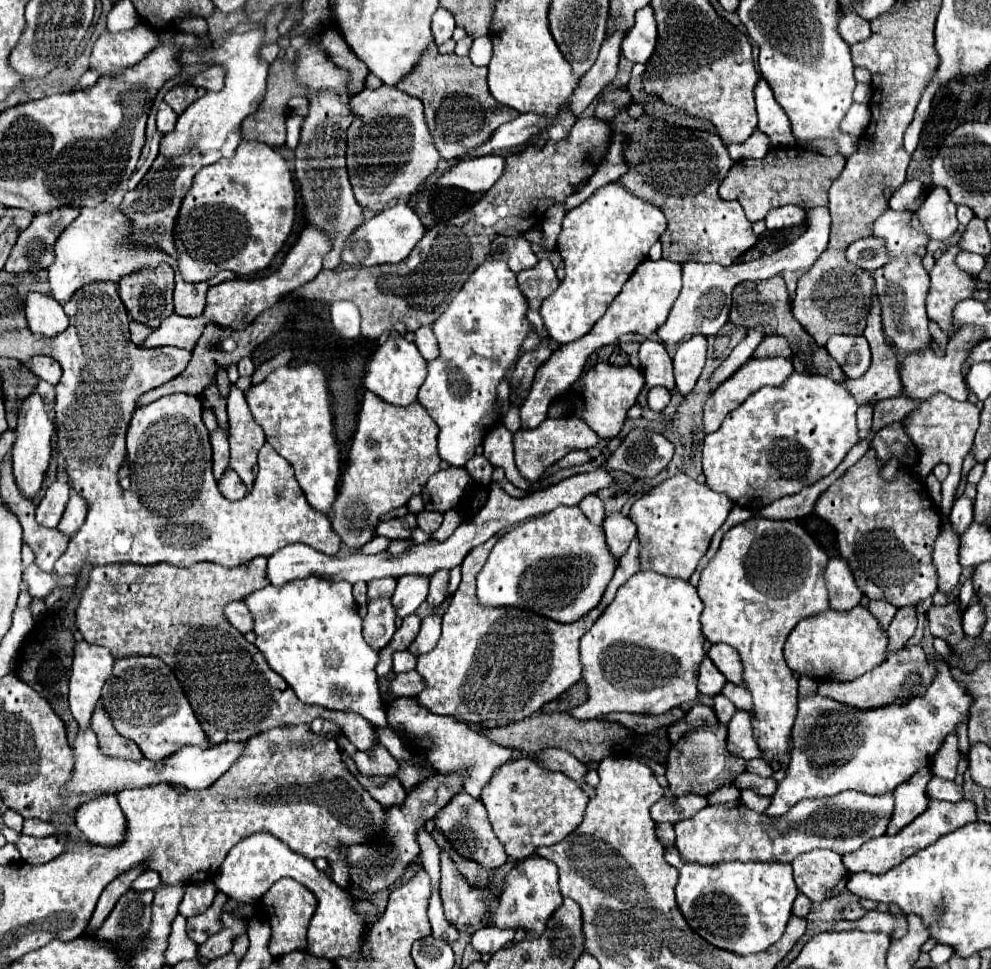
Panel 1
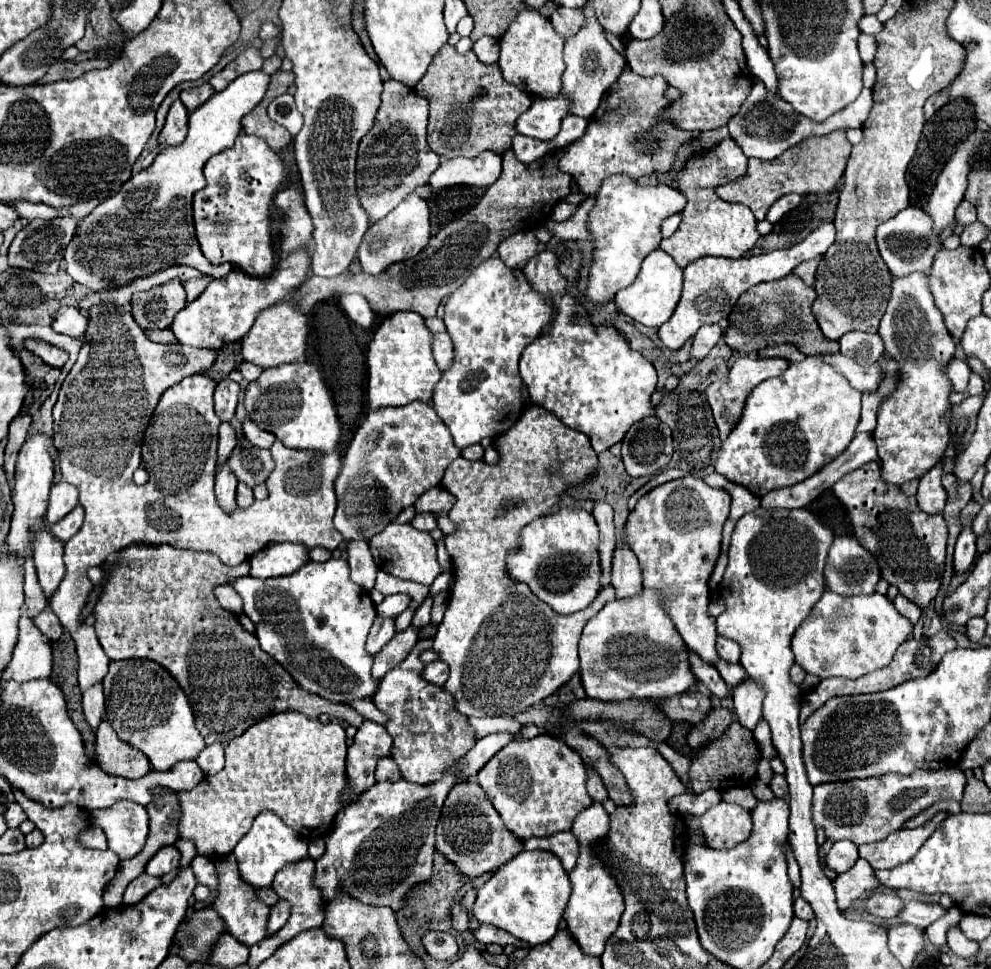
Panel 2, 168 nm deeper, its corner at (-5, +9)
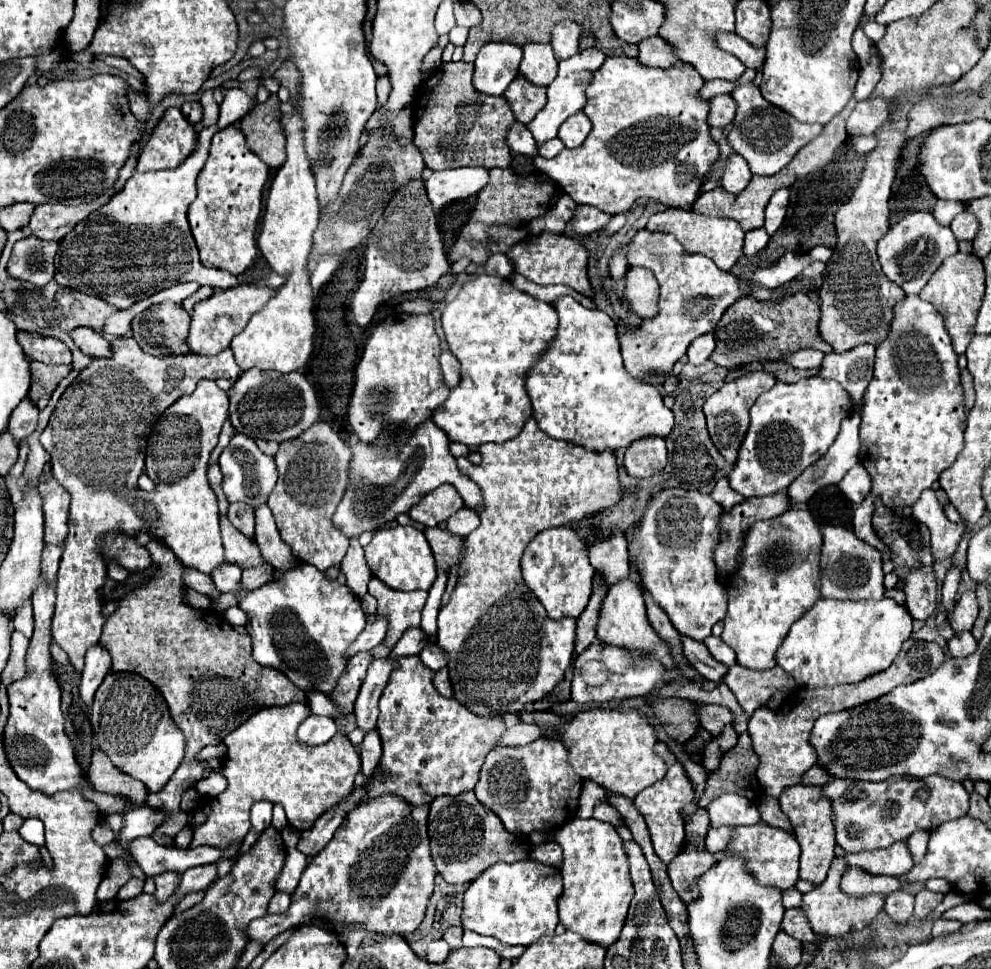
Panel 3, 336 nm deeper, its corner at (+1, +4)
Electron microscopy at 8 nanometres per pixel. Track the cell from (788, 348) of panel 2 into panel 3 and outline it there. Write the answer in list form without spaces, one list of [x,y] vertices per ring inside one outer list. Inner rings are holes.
[[[765,363],[763,369],[767,373],[771,373],[777,381],[781,383],[795,383],[799,379],[805,379],[805,377],[811,377],[811,375],[817,375],[819,369],[807,369],[807,371],[799,371],[799,369],[791,369],[791,365],[785,365],[785,363]]]

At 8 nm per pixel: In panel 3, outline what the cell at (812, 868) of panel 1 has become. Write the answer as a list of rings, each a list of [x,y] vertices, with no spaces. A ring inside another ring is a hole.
[[[835,857],[833,863],[831,863],[827,879],[802,897],[800,908],[806,914],[807,919],[809,919],[809,925],[811,925],[811,929],[816,934],[844,936],[847,933],[853,933],[853,931],[861,931],[885,907],[887,895],[881,895],[881,893],[873,893],[865,896],[850,896],[842,893],[839,881],[841,881],[841,875],[843,875],[845,869],[847,869],[845,859],[843,857]],[[859,905],[863,905],[863,909]]]

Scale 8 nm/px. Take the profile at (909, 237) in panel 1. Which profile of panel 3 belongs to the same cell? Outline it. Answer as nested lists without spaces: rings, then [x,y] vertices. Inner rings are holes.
[[[907,295],[907,299],[901,305],[897,305],[897,313],[889,337],[881,343],[881,347],[877,347],[873,379],[867,387],[865,405],[861,409],[861,425],[859,425],[859,437],[861,437],[859,463],[871,475],[871,493],[855,509],[853,531],[861,541],[878,549],[883,559],[890,557],[889,549],[879,541],[879,537],[871,527],[875,497],[879,497],[883,505],[889,507],[891,511],[901,511],[903,507],[911,507],[917,503],[921,493],[929,489],[939,479],[939,475],[955,463],[957,455],[963,451],[965,445],[963,427],[967,421],[965,415],[967,409],[963,399],[965,393],[961,387],[957,353],[953,351],[953,343],[947,333],[943,317],[933,305],[921,301],[919,295]]]

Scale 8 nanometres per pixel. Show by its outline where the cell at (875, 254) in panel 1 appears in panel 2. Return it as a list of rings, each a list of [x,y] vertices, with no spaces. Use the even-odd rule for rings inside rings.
[[[907,206],[891,220],[879,224],[875,240],[883,262],[895,276],[907,276],[907,272],[915,272],[915,270],[929,272],[933,256],[941,248],[937,234],[931,232],[931,218],[921,208],[915,208],[915,206]]]

